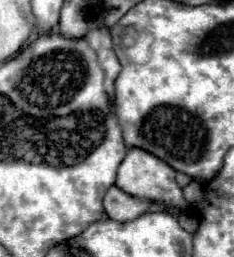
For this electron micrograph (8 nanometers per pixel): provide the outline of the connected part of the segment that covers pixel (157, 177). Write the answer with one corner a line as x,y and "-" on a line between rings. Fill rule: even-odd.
130,149
118,167
116,187
120,187
124,193
138,197
138,199
158,201
158,203
170,205
170,209
186,209
188,203
184,199
182,189
178,187
176,179
174,179
174,175
176,175
176,171
170,169
170,165
166,165
164,161
158,161
158,157
150,157
150,153
146,153
144,149

